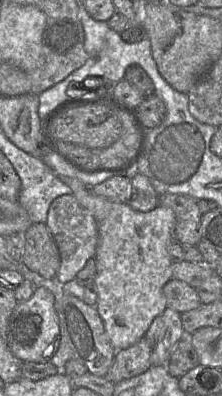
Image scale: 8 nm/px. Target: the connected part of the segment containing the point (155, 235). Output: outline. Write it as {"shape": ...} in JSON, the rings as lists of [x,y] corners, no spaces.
{"shape":[[[59,176],[59,178],[71,188],[76,200],[93,215],[97,223],[98,245],[94,257],[97,272],[93,283],[97,289],[95,307],[114,349],[126,349],[143,338],[152,321],[167,308],[163,287],[173,278],[168,246],[174,240],[175,213],[171,208],[160,204],[151,211],[140,212],[131,208],[128,203],[112,202],[93,194],[90,188],[78,178],[68,176]]]}

